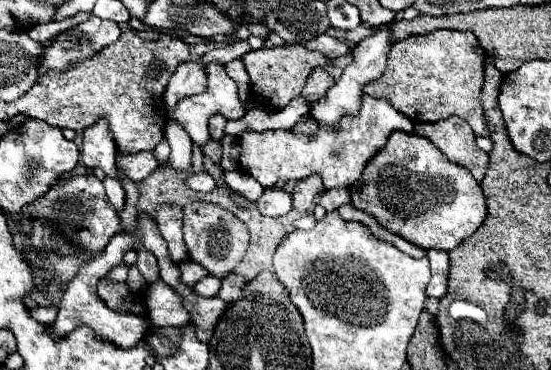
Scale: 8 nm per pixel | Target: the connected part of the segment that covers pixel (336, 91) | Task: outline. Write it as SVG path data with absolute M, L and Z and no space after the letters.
M387 23L387 25L381 25L371 37L363 39L361 43L357 43L355 47L355 53L353 53L353 63L349 67L343 69L343 75L341 79L319 99L311 105L311 115L319 121L319 123L325 123L325 125L337 125L341 117L345 115L355 115L359 111L359 101L361 101L361 87L375 81L379 75L383 75L385 71L385 65L387 65L387 55L391 51L391 45L393 45L393 33L391 33L391 27L393 23Z

